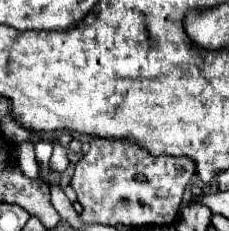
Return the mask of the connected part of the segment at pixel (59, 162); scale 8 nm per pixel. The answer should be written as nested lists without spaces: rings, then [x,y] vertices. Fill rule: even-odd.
[[[53,142],[53,146],[55,146],[55,150],[53,150],[53,156],[51,156],[51,160],[49,160],[49,168],[51,168],[53,172],[61,174],[61,172],[67,168],[67,164],[69,164],[67,152],[65,152],[65,148],[63,148],[61,144],[57,144],[57,142]]]

